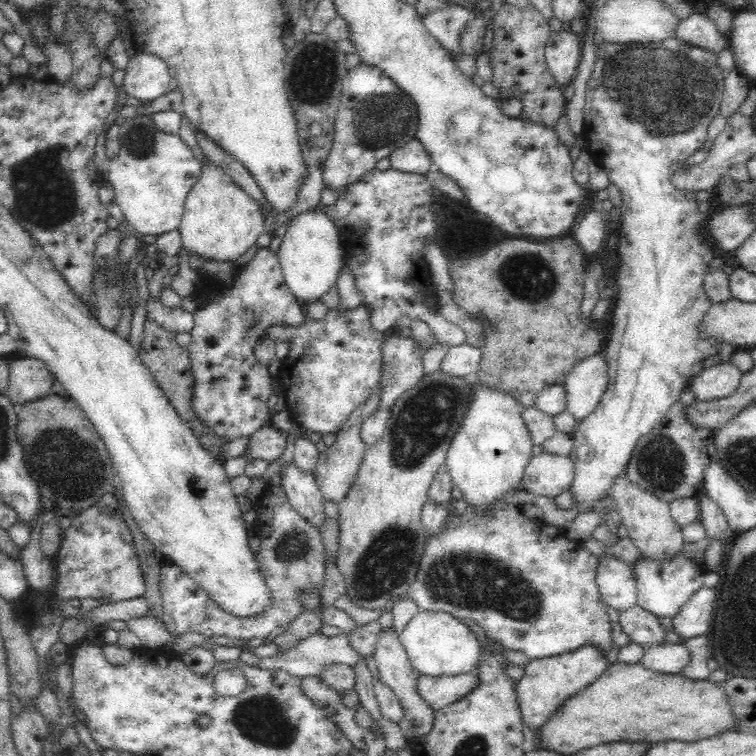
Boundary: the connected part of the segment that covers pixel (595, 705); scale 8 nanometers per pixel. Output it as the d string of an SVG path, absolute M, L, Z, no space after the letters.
M611 661L594 682L564 700L557 711L539 728L536 736L540 742L538 749L569 755L618 740L693 741L700 737L714 736L728 729L737 731L739 728L735 723L728 697L719 683L708 679L692 680L679 673L659 673L646 668L641 662L628 664Z

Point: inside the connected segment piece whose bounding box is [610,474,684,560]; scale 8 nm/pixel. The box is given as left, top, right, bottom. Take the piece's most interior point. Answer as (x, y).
(648, 519)

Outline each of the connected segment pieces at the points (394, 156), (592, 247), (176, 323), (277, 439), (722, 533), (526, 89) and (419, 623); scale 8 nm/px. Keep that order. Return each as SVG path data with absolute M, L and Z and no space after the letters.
M416 138L408 140L400 148L396 148L389 156L390 167L402 171L424 175L431 166L430 155L423 144Z
M592 209L588 210L582 216L582 220L572 228L570 236L576 240L586 256L592 256L600 250L600 247L602 250L607 236L606 230L606 223L600 213Z
M151 296L147 302L147 320L154 320L160 327L176 334L191 333L193 330L195 321L192 312L186 312L181 306L169 309L159 298Z
M274 426L262 427L250 435L247 455L249 460L262 460L268 464L282 456L287 444L287 433Z
M698 490L695 494L699 506L699 521L705 526L706 534L711 539L721 539L726 543L734 538L730 535L726 516L720 507L704 490Z
M505 2L494 16L491 25L493 43L487 56L492 66L490 81L500 91L497 98L499 106L501 107L505 100L520 98L524 105L520 118L553 128L560 117L566 114L568 101L546 64L545 44L551 35L548 20L532 4L522 9Z
M418 611L399 635L406 649L412 668L420 675L457 675L476 671L482 647L474 632L450 613L442 611Z

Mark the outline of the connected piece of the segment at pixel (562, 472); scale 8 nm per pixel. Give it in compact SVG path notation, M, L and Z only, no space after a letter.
M542 452L526 465L521 484L532 494L555 497L571 488L574 475L570 457Z

